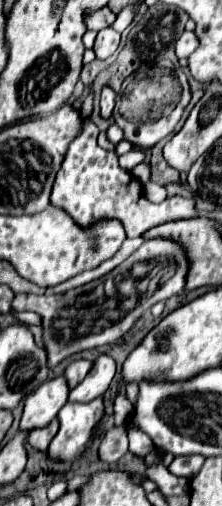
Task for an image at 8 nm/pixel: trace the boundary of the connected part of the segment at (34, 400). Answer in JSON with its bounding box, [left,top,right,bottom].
[20,376,68,432]

